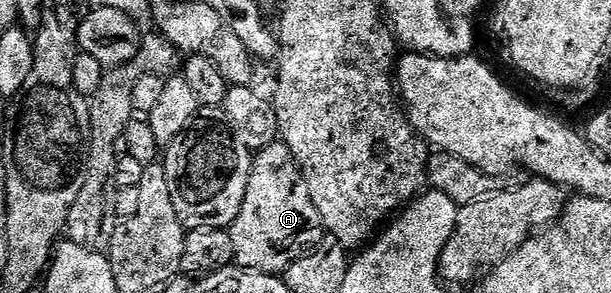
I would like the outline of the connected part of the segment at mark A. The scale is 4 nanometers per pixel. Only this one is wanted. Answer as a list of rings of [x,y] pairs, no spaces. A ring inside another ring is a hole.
[[[281,141],[254,152],[245,201],[241,201],[241,213],[237,213],[229,230],[233,237],[234,266],[262,275],[282,276],[293,261],[315,250],[323,239],[325,228],[313,197],[309,197],[309,185],[305,185],[293,153]]]

